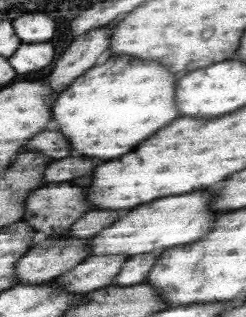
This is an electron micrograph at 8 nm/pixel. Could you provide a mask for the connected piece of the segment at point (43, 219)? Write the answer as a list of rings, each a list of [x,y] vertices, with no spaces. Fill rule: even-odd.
[[[63,182],[63,184],[47,184],[41,190],[37,190],[37,194],[33,194],[33,198],[29,198],[29,214],[25,214],[25,216],[27,216],[27,222],[33,222],[33,226],[39,232],[59,234],[71,227],[71,224],[75,223],[77,218],[81,218],[87,210],[89,210],[89,206],[85,202],[83,190],[79,186],[71,186],[71,184]]]

